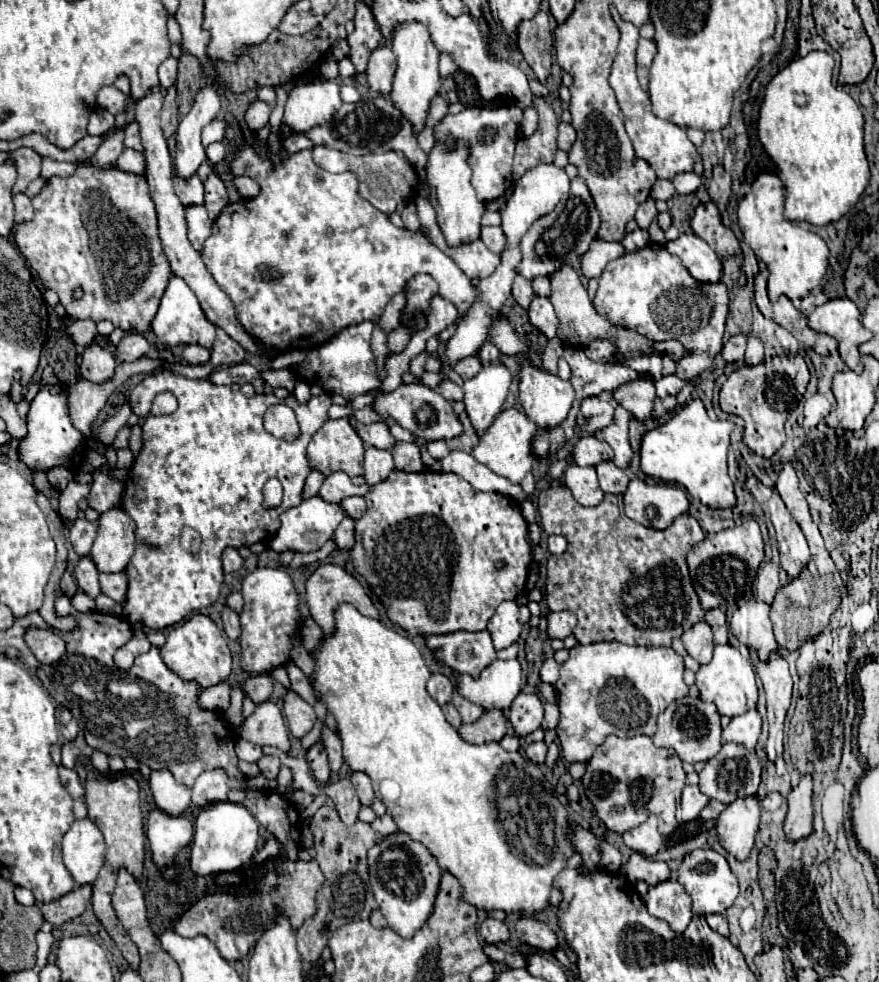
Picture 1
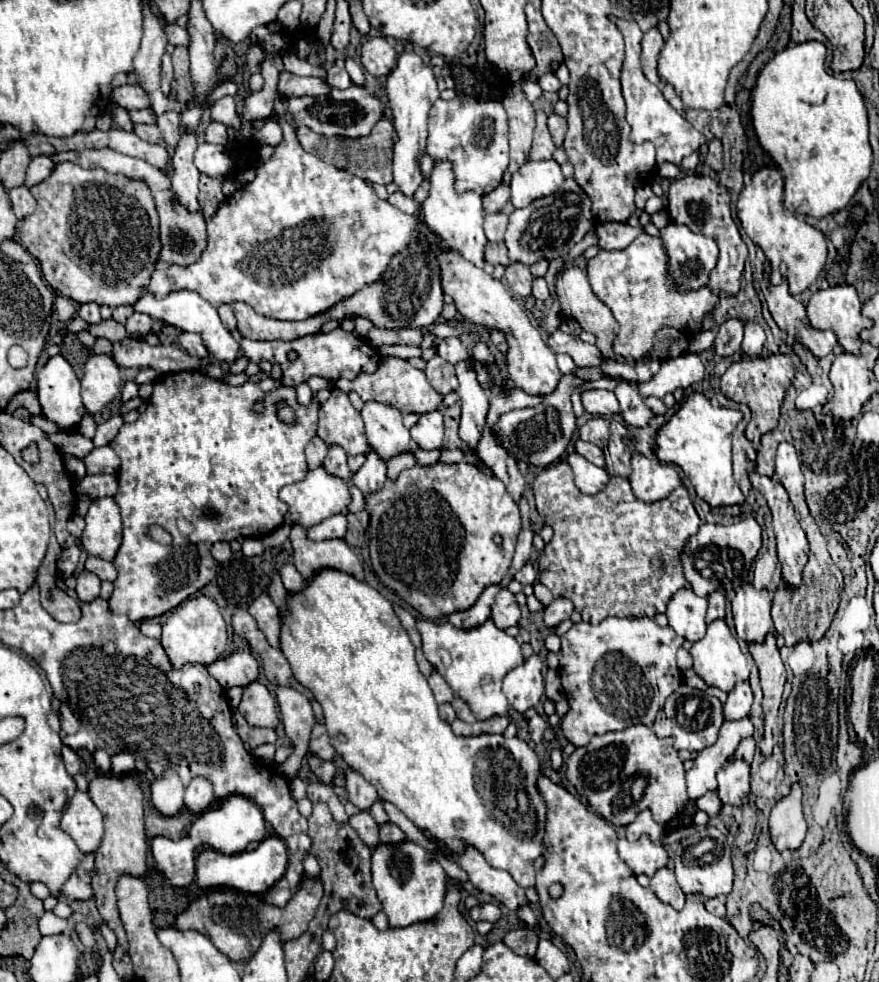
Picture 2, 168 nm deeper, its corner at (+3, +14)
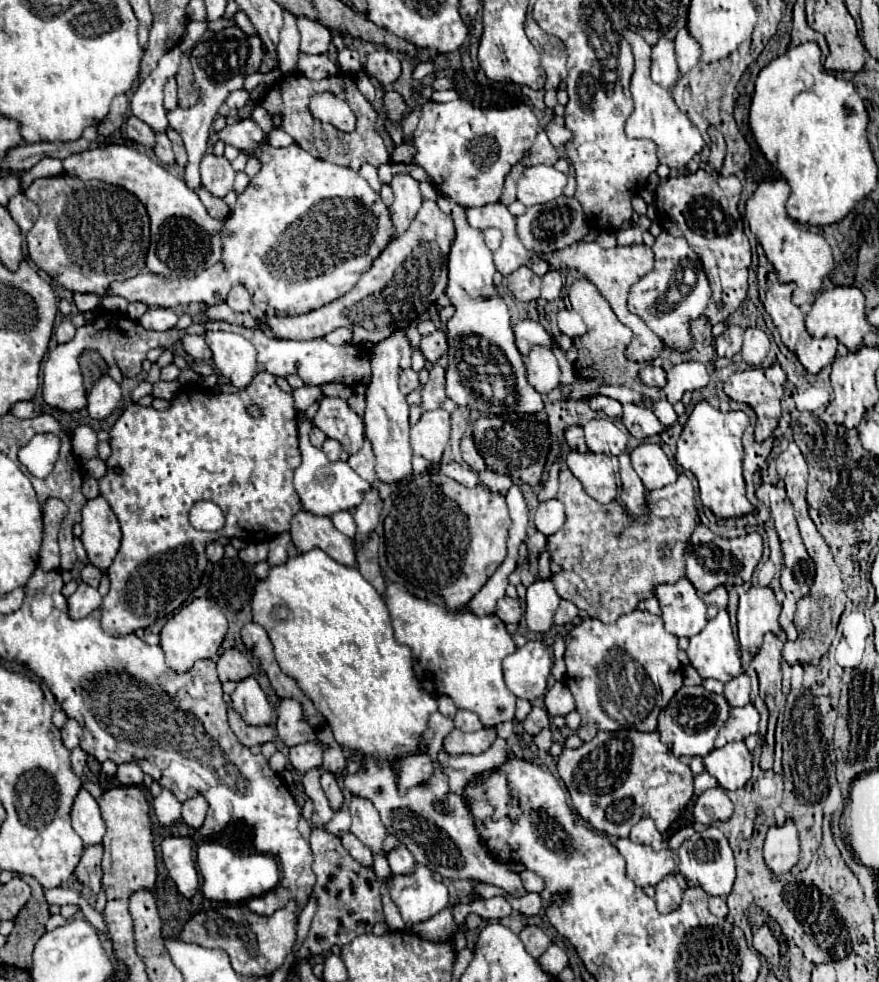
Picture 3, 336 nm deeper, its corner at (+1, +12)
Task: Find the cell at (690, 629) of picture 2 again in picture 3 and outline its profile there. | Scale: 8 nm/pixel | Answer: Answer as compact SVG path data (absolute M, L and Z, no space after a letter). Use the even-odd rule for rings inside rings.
M689 580L679 584L661 584L655 588L655 596L661 606L661 618L667 632L675 636L691 638L699 634L707 624L707 606Z

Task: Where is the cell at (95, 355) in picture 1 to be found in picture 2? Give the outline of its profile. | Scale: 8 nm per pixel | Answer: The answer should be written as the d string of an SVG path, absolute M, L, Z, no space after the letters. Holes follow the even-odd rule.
M89 356L81 380L83 404L89 414L101 412L119 394L119 368L109 356Z

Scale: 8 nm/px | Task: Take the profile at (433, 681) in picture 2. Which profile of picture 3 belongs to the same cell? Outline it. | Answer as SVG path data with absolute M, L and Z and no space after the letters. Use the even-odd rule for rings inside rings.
M439 696L437 698L437 702L439 702L439 712L441 714L445 714L445 716L455 716L455 712L457 712L457 706L455 706L455 702L449 698L449 696Z

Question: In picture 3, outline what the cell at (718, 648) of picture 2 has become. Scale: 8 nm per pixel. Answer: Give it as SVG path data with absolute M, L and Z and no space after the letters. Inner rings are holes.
M721 610L707 622L703 632L691 638L687 656L701 678L715 678L727 684L743 672L739 646L733 638L727 610Z

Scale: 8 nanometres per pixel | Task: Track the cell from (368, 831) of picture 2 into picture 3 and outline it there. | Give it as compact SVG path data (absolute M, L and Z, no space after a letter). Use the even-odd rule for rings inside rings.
M373 854L373 868L375 868L375 872L377 872L377 876L381 880L387 880L387 876L391 876L391 870L389 870L385 854Z

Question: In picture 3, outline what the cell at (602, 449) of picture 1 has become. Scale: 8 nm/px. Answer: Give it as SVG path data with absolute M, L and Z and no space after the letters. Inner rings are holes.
M609 418L591 420L583 426L583 430L585 430L585 442L589 450L595 454L617 456L627 448L625 432L619 430Z

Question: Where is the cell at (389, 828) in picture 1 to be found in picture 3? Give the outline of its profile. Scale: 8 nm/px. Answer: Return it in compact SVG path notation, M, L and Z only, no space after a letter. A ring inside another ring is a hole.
M401 842L391 852L387 852L387 860L389 860L391 872L411 872L411 868L415 868L413 854Z

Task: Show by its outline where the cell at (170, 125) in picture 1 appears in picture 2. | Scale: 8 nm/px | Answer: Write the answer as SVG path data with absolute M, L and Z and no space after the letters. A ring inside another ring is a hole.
M165 112L157 118L157 126L163 132L163 140L169 146L169 150L173 150L179 142L179 114L175 112Z

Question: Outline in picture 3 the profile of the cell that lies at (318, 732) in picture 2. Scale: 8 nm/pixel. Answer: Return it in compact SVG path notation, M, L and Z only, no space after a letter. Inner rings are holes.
M305 742L305 744L299 744L299 746L291 748L289 760L295 766L295 770L299 770L301 774L305 774L307 770L323 766L323 754L325 754L325 750L327 748L323 744L319 744L319 742Z

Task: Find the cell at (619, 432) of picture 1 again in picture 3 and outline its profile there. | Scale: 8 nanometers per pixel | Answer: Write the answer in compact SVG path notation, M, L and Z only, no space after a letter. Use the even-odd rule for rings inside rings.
M621 452L617 458L619 458L619 474L621 474L621 494L619 494L619 502L623 502L631 514L643 516L647 490L643 488L643 482L639 480L637 472L633 470L629 454L627 452Z

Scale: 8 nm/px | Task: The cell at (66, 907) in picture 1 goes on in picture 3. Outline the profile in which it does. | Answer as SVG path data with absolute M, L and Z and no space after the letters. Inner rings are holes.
M95 844L95 846L87 846L83 856L81 856L81 862L79 866L75 868L75 876L77 880L91 888L95 894L99 894L101 890L101 856L103 856L103 846L101 844Z

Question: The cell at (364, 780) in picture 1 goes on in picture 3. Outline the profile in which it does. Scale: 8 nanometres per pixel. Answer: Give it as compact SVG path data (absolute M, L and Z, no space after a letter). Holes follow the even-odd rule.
M353 796L351 804L351 832L367 846L371 848L371 852L383 852L383 840L385 840L385 826L379 818L379 812L375 810L375 806L361 796Z

